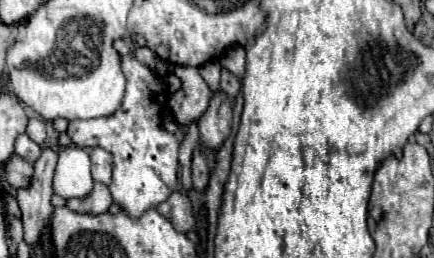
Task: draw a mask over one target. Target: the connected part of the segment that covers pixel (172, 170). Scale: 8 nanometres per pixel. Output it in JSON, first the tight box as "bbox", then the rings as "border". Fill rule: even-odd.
{"bbox":[67,56,179,218],"border":[[[123,56],[123,72],[127,76],[127,92],[121,108],[111,118],[91,118],[69,122],[67,134],[77,146],[93,146],[93,136],[117,136],[109,142],[113,158],[113,180],[109,184],[113,200],[137,218],[147,208],[155,208],[167,200],[177,186],[179,170],[179,140],[169,134],[161,124],[161,114],[167,104],[167,90],[163,82],[133,56]]]}

